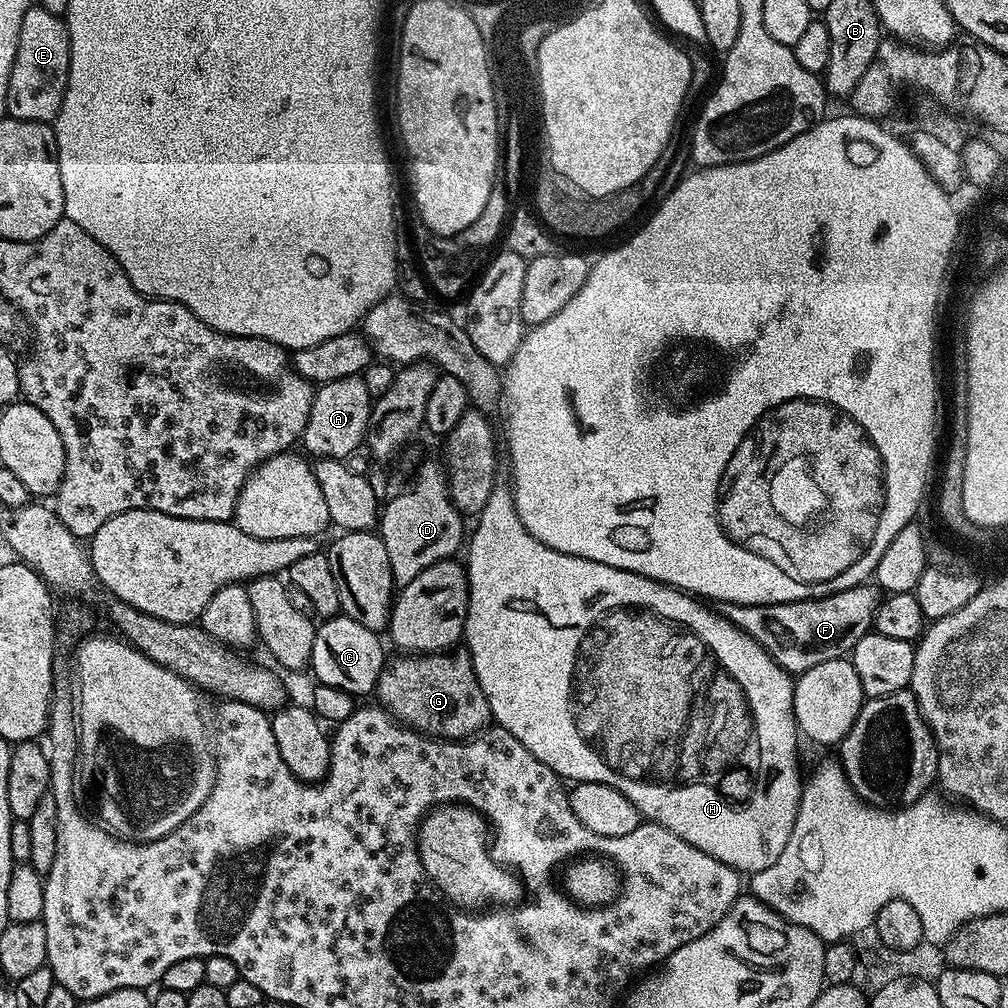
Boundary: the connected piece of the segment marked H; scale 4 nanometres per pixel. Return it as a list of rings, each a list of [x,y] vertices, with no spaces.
[[[498,482],[492,487],[490,498],[476,522],[476,529],[473,532],[471,529],[466,544],[468,613],[464,619],[462,640],[472,659],[478,686],[482,686],[491,719],[514,734],[514,738],[518,738],[518,742],[522,742],[522,746],[526,746],[526,750],[538,758],[538,762],[550,766],[557,776],[568,782],[598,782],[614,786],[614,790],[622,793],[640,811],[645,821],[661,824],[670,834],[682,838],[682,842],[702,850],[702,854],[718,858],[718,862],[735,868],[741,874],[761,872],[766,870],[766,866],[774,866],[774,862],[778,862],[778,854],[782,854],[782,850],[786,850],[786,842],[790,842],[802,791],[800,760],[796,757],[798,729],[794,710],[794,680],[787,669],[759,641],[729,620],[727,615],[720,613],[719,616],[712,609],[715,607],[701,602],[697,597],[681,592],[671,584],[659,584],[643,574],[562,554],[533,539],[516,519],[511,489],[507,483]]]

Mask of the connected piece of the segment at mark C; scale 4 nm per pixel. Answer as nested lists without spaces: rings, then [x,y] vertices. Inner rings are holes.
[[[343,614],[329,616],[317,627],[310,672],[317,676],[315,679],[319,683],[338,686],[338,690],[346,690],[357,698],[363,698],[367,692],[375,693],[380,671],[386,663],[380,639],[377,633],[366,630],[362,622],[354,622],[354,618]]]

